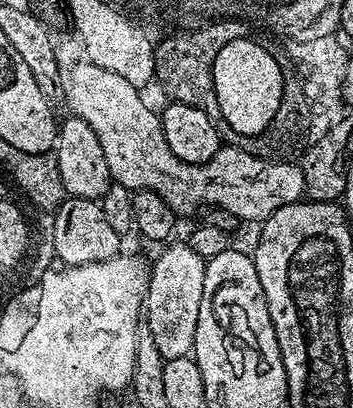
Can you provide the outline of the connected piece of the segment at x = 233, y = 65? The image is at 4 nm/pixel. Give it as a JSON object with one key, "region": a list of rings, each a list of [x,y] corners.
{"region":[[[255,38],[223,46],[214,60],[213,77],[222,117],[236,134],[258,135],[274,121],[282,101],[284,76],[277,56],[266,53]]]}

